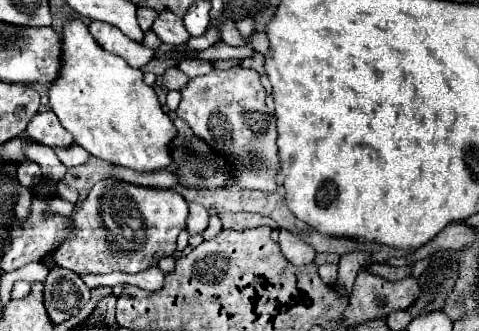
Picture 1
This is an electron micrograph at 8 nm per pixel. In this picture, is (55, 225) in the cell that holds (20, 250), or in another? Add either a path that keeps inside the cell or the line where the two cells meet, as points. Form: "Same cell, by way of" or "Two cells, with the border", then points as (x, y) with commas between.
Same cell, by way of (21, 243)

